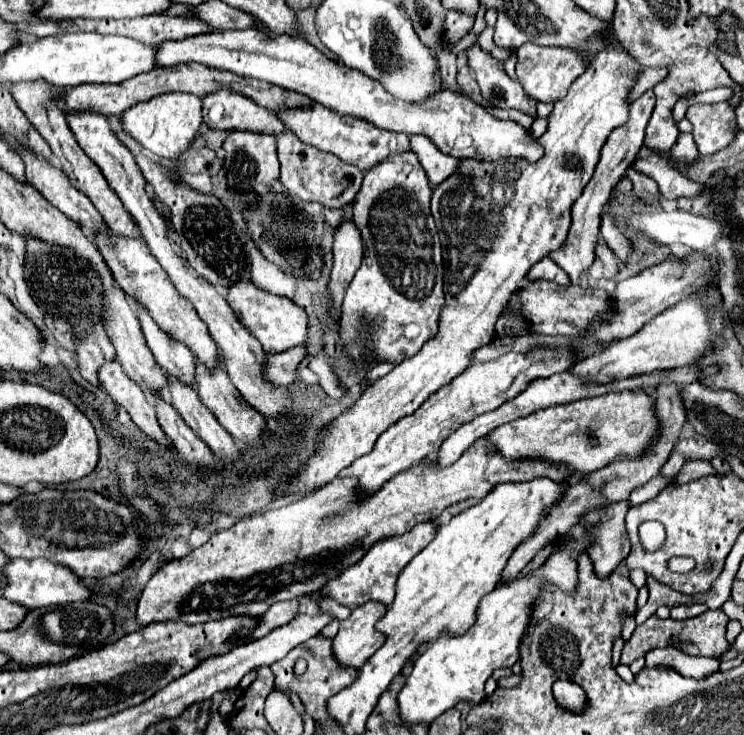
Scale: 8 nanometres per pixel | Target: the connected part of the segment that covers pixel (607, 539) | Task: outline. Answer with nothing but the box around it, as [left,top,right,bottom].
[584,501,630,579]

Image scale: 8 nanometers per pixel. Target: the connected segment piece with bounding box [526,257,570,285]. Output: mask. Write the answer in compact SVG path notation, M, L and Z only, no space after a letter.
M540 259L540 263L536 263L536 267L532 267L532 271L528 271L526 275L528 281L538 281L538 279L544 279L544 281L554 281L558 285L568 285L570 279L568 275L564 275L564 271L552 263L552 259Z

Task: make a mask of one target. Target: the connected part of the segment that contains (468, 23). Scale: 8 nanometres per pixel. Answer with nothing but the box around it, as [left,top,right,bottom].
[444,11,474,43]

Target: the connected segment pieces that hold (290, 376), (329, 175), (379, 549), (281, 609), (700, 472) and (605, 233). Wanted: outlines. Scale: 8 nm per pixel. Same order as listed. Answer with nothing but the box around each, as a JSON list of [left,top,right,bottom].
[[262,345,306,387],[276,131,364,209],[320,521,438,607],[252,599,298,639],[676,460,716,483],[600,209,632,263]]

